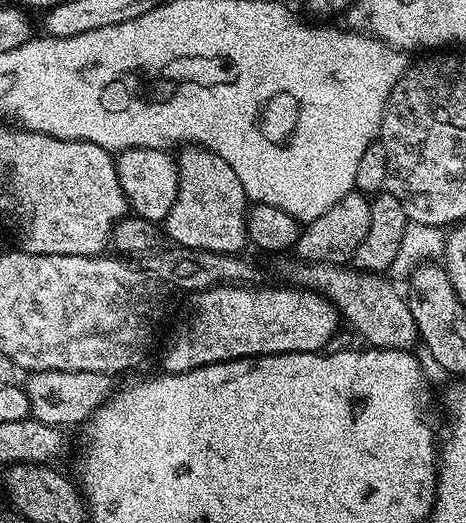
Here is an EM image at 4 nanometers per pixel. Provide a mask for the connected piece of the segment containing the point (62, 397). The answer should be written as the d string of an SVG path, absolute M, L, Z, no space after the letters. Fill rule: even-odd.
M39 371L29 373L23 388L29 400L32 420L58 427L65 425L84 426L93 412L109 400L115 392L114 378L108 373L95 371Z

